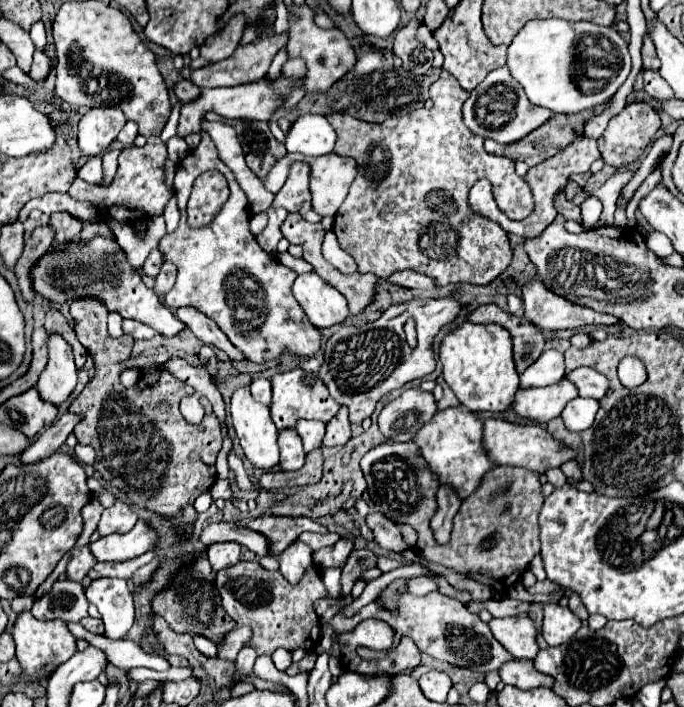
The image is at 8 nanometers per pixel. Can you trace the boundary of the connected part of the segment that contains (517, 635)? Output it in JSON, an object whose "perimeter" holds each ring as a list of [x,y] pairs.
{"perimeter":[[[502,617],[492,619],[488,623],[492,629],[496,641],[502,643],[502,647],[518,659],[534,659],[538,653],[536,643],[536,627],[532,619],[528,617]]]}

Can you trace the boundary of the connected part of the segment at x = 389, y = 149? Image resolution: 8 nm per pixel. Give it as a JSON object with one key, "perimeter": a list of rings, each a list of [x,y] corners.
{"perimeter":[[[442,71],[438,81],[430,87],[432,109],[416,109],[402,117],[390,117],[384,123],[366,123],[346,113],[326,115],[338,135],[334,153],[354,157],[358,165],[356,179],[334,217],[332,231],[336,233],[340,247],[354,257],[360,273],[374,273],[376,277],[386,279],[396,271],[412,269],[432,277],[436,285],[462,281],[488,285],[510,265],[512,249],[508,245],[508,233],[498,223],[472,213],[468,191],[478,179],[490,181],[500,211],[510,219],[526,219],[532,213],[532,193],[524,179],[516,175],[512,159],[488,155],[484,151],[484,139],[472,135],[468,127],[464,127],[460,107],[468,95],[470,93],[460,87],[452,73]]]}

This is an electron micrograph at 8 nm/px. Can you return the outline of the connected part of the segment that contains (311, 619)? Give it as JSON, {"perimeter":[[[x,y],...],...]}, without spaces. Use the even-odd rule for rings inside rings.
{"perimeter":[[[238,561],[234,567],[218,571],[216,589],[218,589],[220,599],[222,599],[222,609],[236,621],[236,627],[244,627],[244,625],[252,627],[252,639],[246,645],[256,649],[258,655],[272,655],[278,647],[284,647],[288,651],[294,651],[294,649],[300,649],[300,647],[314,649],[314,645],[318,643],[320,621],[318,621],[312,605],[314,605],[314,601],[318,601],[322,597],[328,597],[328,593],[324,589],[324,583],[320,579],[320,573],[318,573],[316,565],[312,565],[308,569],[308,575],[304,575],[298,585],[290,585],[282,577],[280,571],[268,571],[258,561]]]}

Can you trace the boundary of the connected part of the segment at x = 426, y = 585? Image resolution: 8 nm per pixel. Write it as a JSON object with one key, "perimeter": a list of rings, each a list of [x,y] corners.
{"perimeter":[[[412,577],[406,581],[406,589],[414,595],[426,595],[436,589],[436,583],[430,577]]]}

